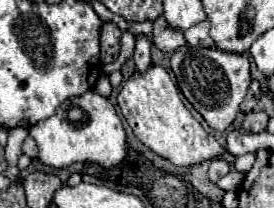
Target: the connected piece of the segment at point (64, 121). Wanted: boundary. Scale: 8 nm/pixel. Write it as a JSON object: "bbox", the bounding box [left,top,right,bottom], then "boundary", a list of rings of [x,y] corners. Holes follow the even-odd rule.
{"bbox":[29,90,127,168],"boundary":[[[87,90],[83,96],[75,96],[71,100],[65,100],[55,116],[41,120],[39,124],[33,124],[29,128],[29,134],[35,138],[39,148],[39,160],[51,168],[63,168],[71,166],[75,162],[95,162],[105,168],[117,166],[127,156],[127,138],[121,124],[121,118],[117,116],[117,110],[113,104],[97,94],[95,90]],[[81,108],[85,118],[83,120],[69,120],[69,110]]]}

